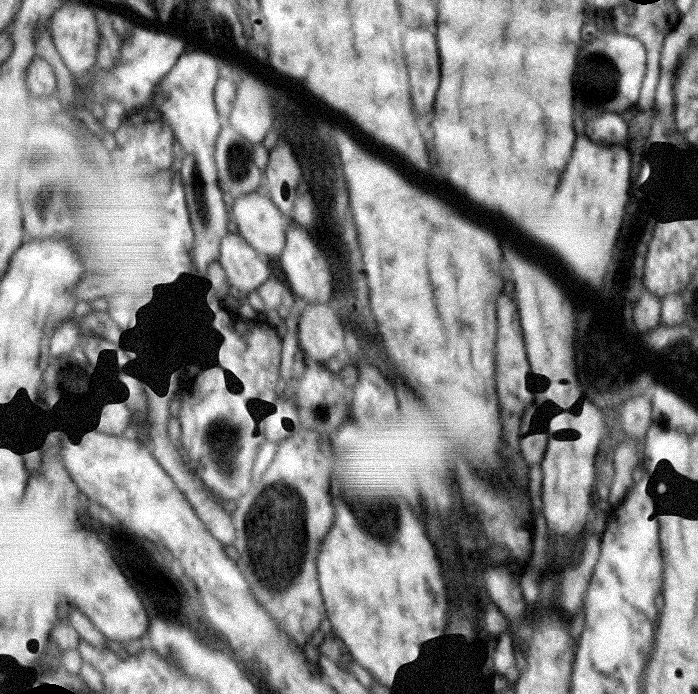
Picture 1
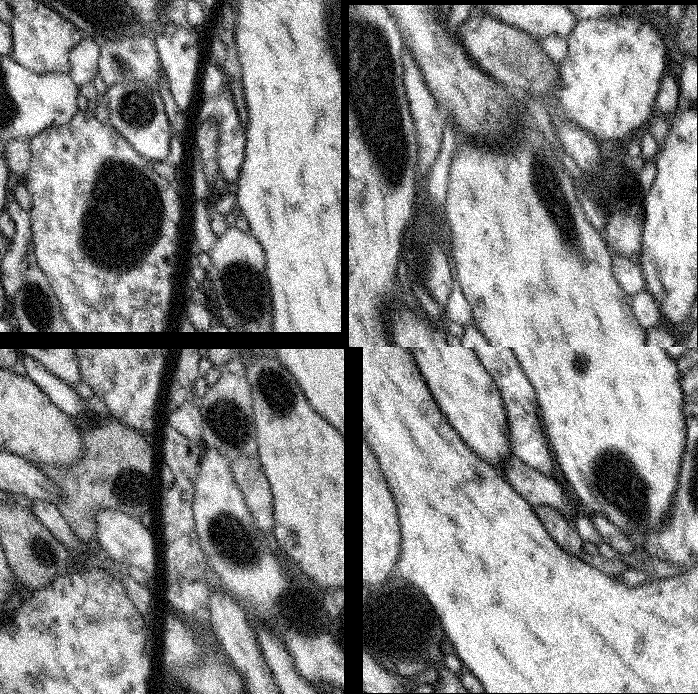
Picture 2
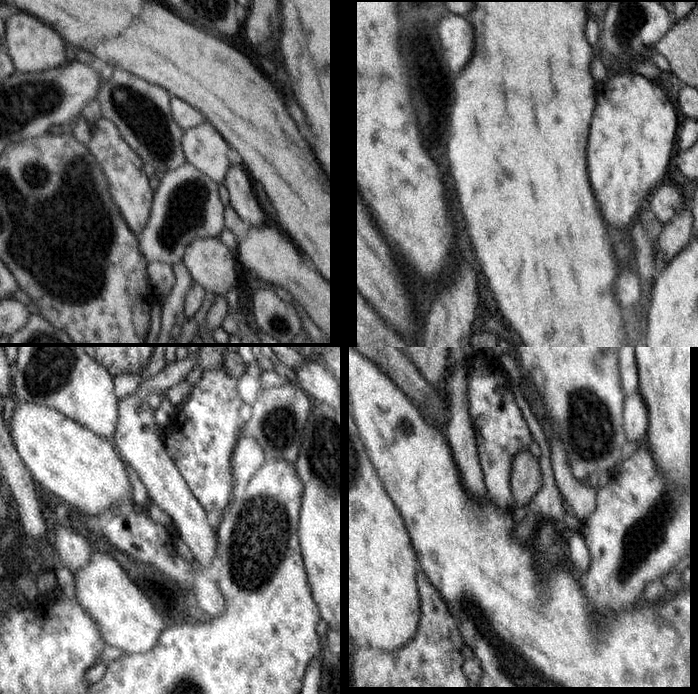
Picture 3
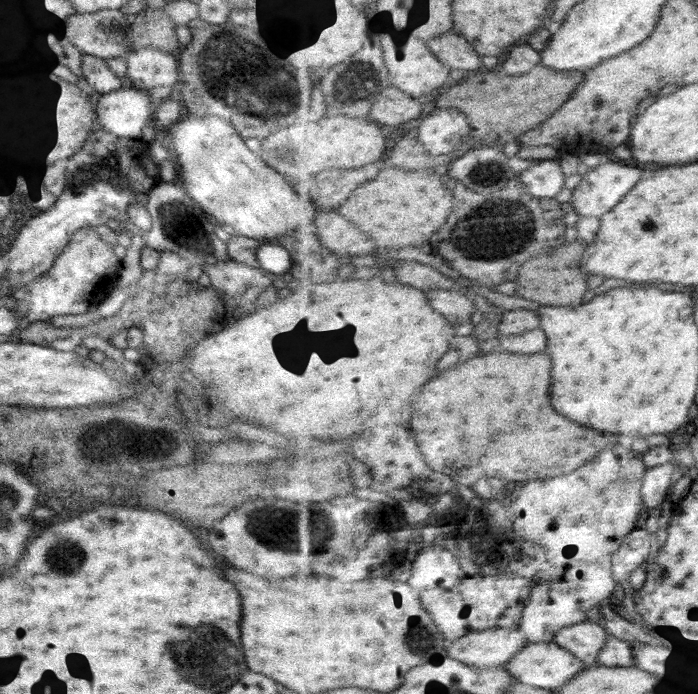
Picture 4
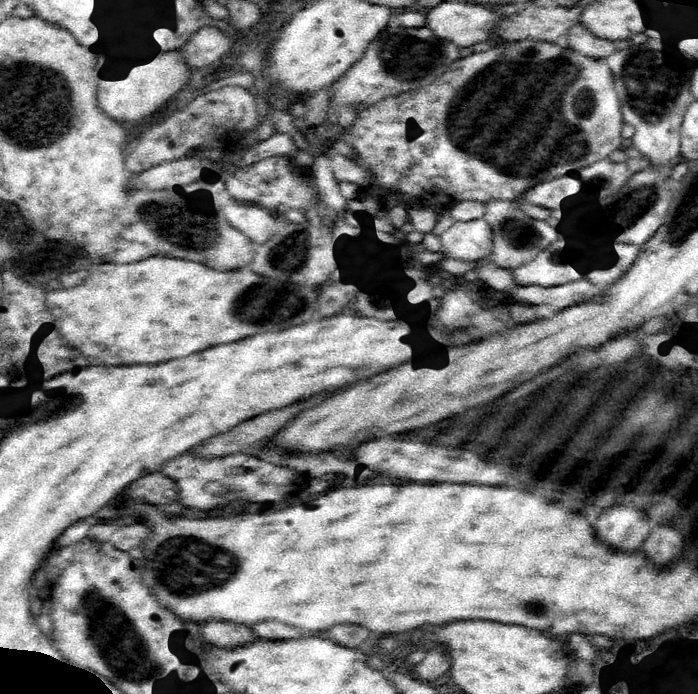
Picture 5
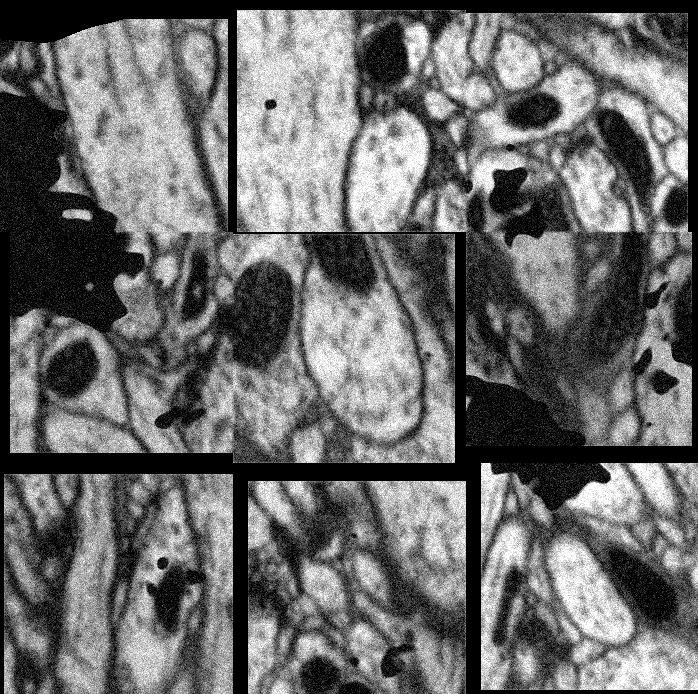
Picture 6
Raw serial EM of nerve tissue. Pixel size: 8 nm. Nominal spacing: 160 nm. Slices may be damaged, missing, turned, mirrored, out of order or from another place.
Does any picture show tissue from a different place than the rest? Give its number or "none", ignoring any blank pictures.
4

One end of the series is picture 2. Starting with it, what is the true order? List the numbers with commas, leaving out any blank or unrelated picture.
2, 5, 3, 6, 1

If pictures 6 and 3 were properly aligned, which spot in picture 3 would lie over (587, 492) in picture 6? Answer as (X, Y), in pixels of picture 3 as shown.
(97, 496)

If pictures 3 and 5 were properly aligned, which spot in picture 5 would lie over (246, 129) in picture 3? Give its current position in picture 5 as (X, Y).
(576, 317)

